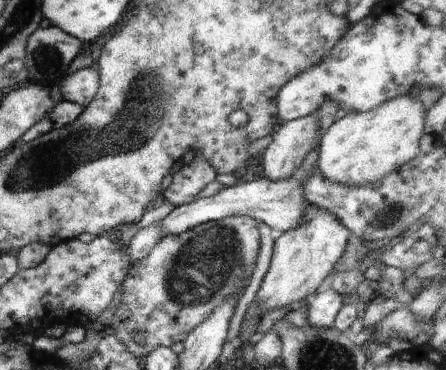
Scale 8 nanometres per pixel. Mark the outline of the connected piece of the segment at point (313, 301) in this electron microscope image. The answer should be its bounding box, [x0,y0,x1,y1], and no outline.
[307,285,343,328]

